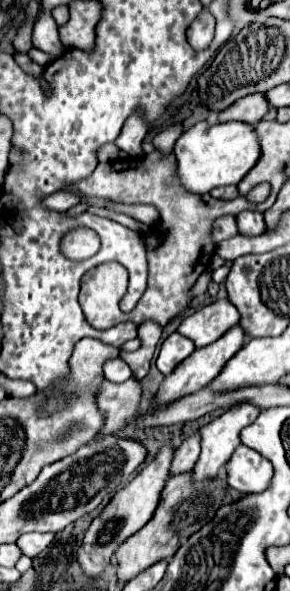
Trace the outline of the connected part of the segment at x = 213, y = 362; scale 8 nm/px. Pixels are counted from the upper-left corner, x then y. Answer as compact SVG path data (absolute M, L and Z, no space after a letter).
M235 324L235 326L233 326L231 330L227 330L217 342L213 342L213 344L209 344L209 346L205 346L205 348L197 348L197 350L195 350L191 356L187 356L169 376L165 376L165 380L163 380L163 384L161 384L161 388L159 388L157 404L169 404L171 400L177 400L177 398L181 398L181 396L185 396L185 394L191 394L191 392L197 392L197 390L205 388L205 386L221 372L221 368L225 366L225 362L227 362L235 352L239 352L239 350L243 348L245 340L247 340L247 334L243 332L243 328L241 328L239 324Z

